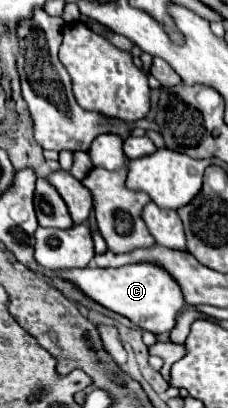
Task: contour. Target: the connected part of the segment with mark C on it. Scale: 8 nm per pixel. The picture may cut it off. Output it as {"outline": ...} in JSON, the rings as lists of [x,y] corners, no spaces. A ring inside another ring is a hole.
{"outline":[[[136,262],[136,264],[126,264],[120,268],[86,266],[86,268],[76,268],[70,272],[50,272],[44,268],[42,272],[48,276],[62,276],[66,280],[72,280],[86,296],[106,306],[108,310],[114,310],[130,318],[138,328],[150,330],[152,334],[170,332],[174,328],[174,318],[178,310],[184,306],[180,284],[170,276],[168,270],[152,262]]]}

